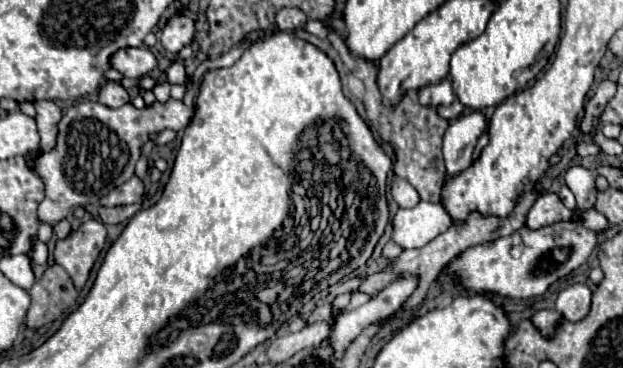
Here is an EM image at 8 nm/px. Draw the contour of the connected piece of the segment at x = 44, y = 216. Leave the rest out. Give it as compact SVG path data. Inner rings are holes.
M168 98L164 104L154 102L152 106L144 106L142 110L134 108L132 104L124 104L120 108L108 108L104 104L84 100L74 106L70 106L62 120L58 122L58 138L56 146L50 152L40 152L34 160L34 168L38 166L38 176L44 182L44 200L38 206L38 218L48 224L56 224L62 218L68 216L72 206L86 206L96 204L98 198L106 196L112 188L124 184L128 178L134 176L134 164L140 158L140 146L148 142L150 138L158 135L161 131L170 128L176 132L180 128L186 128L190 124L190 118L194 114L194 108L186 108L180 100Z

